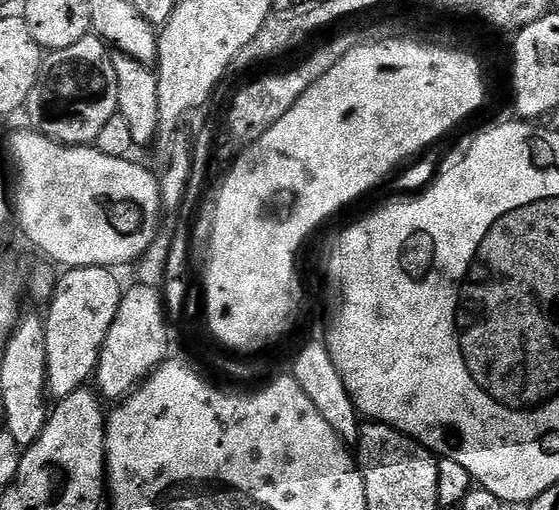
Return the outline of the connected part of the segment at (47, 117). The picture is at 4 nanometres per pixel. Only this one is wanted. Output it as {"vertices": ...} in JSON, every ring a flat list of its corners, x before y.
{"vertices":[[90,35,79,39,79,43,71,43,71,47,54,49,42,60,39,79,35,79,35,87,31,87,31,95,27,106,29,121,36,132,60,145,88,145,96,142,99,131,117,114,119,103,119,83,115,79,115,67,110,46,100,37]]}

